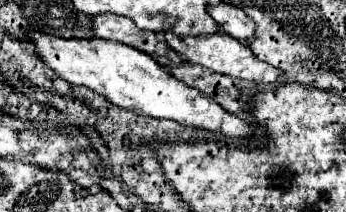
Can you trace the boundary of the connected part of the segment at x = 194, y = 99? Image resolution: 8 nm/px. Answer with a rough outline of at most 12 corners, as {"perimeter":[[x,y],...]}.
{"perimeter":[[30,34],[64,80],[136,114],[254,134],[146,52]]}

